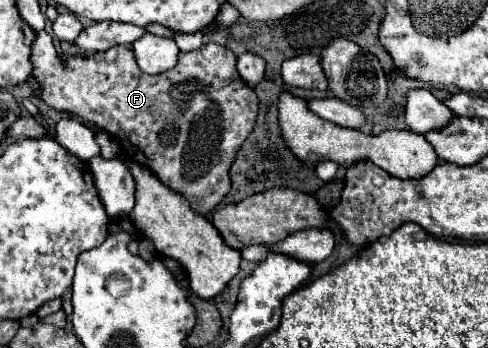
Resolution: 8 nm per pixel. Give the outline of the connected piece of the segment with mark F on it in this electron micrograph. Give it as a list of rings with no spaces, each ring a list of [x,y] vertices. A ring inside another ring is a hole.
[[[38,32],[32,44],[32,66],[32,74],[42,86],[42,100],[48,106],[74,114],[84,122],[92,122],[108,132],[128,160],[152,170],[166,186],[180,192],[192,204],[194,212],[206,216],[230,192],[228,172],[238,148],[254,128],[258,98],[250,86],[240,82],[240,76],[236,74],[234,52],[226,46],[210,42],[200,50],[186,54],[182,52],[172,70],[150,76],[136,66],[132,48],[128,46],[114,46],[92,56],[74,56],[64,64],[54,50],[52,36]]]

